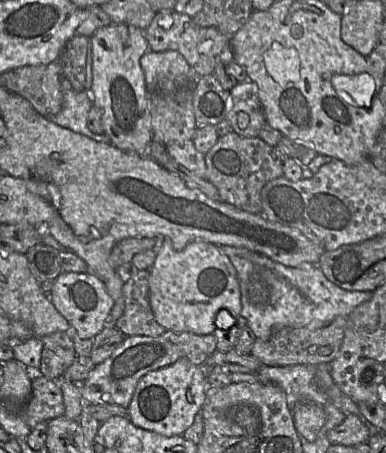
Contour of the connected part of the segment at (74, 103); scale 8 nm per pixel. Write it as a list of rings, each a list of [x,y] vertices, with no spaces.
[[[62,79],[62,94],[62,109],[49,120],[95,141],[109,144],[110,139],[107,135],[94,134],[87,127],[87,118],[92,107],[92,97],[90,98],[88,92],[75,91],[68,80]]]

